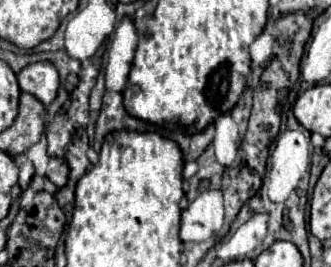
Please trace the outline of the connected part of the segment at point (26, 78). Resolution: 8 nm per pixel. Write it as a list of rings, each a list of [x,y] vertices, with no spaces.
[[[50,61],[30,63],[18,73],[20,89],[32,93],[42,103],[52,103],[58,93],[58,71]]]

